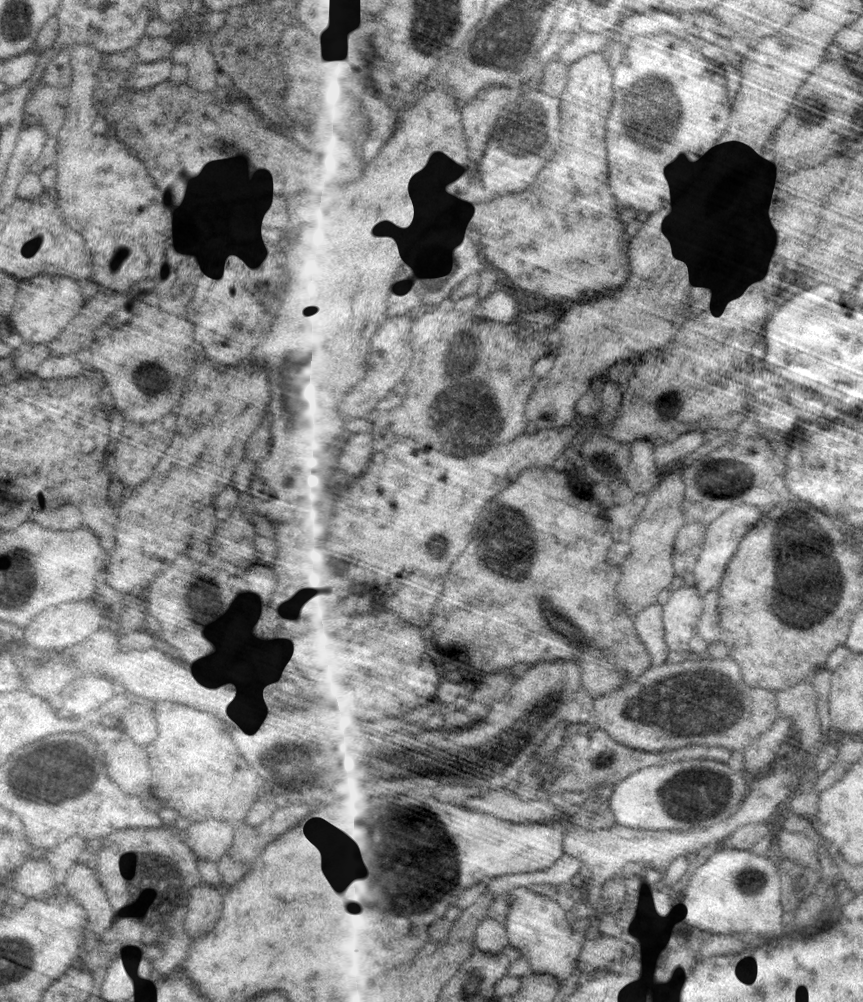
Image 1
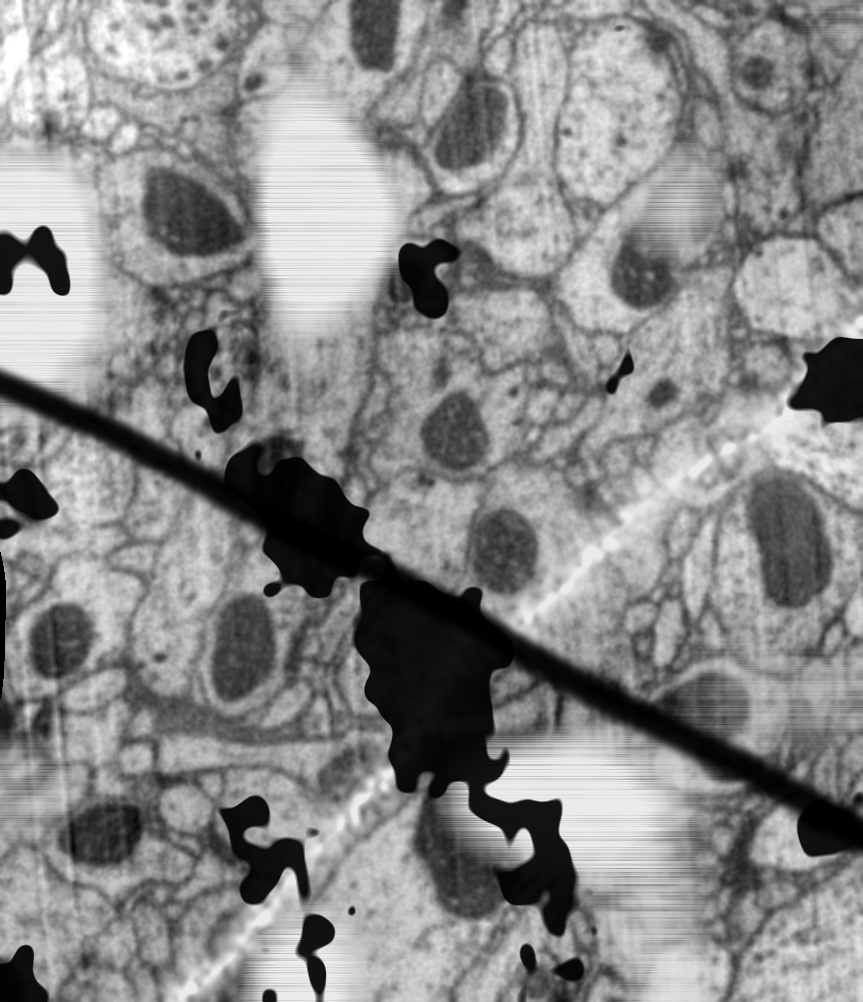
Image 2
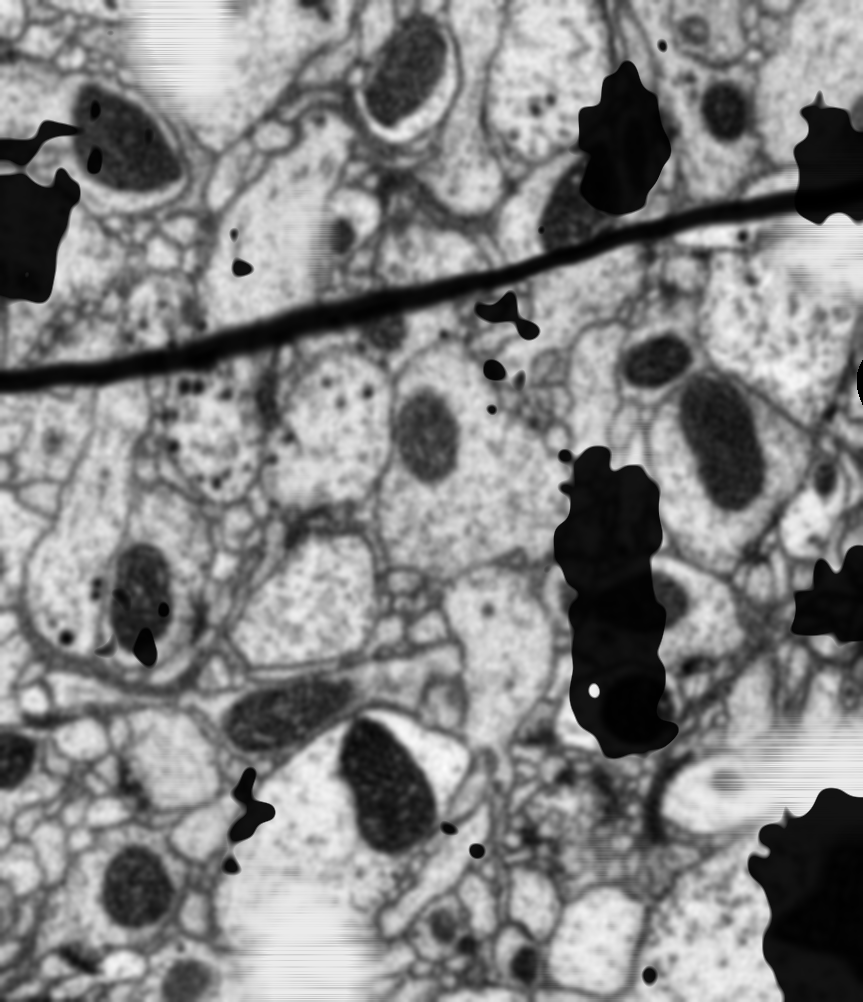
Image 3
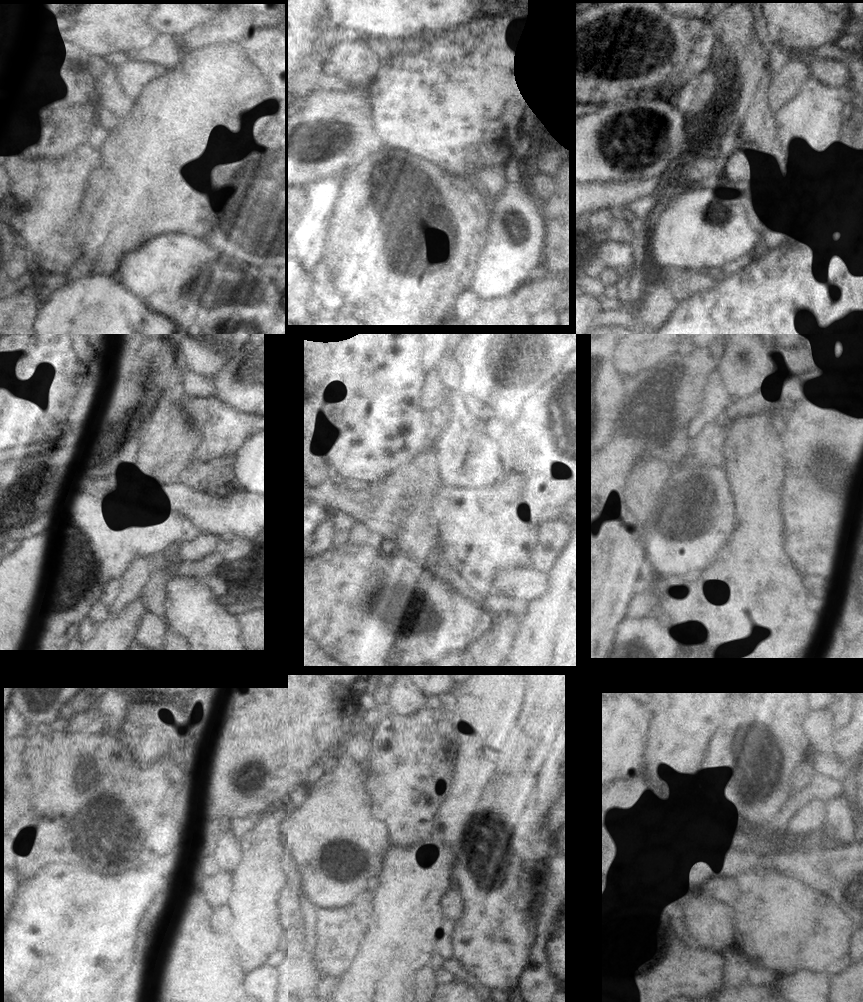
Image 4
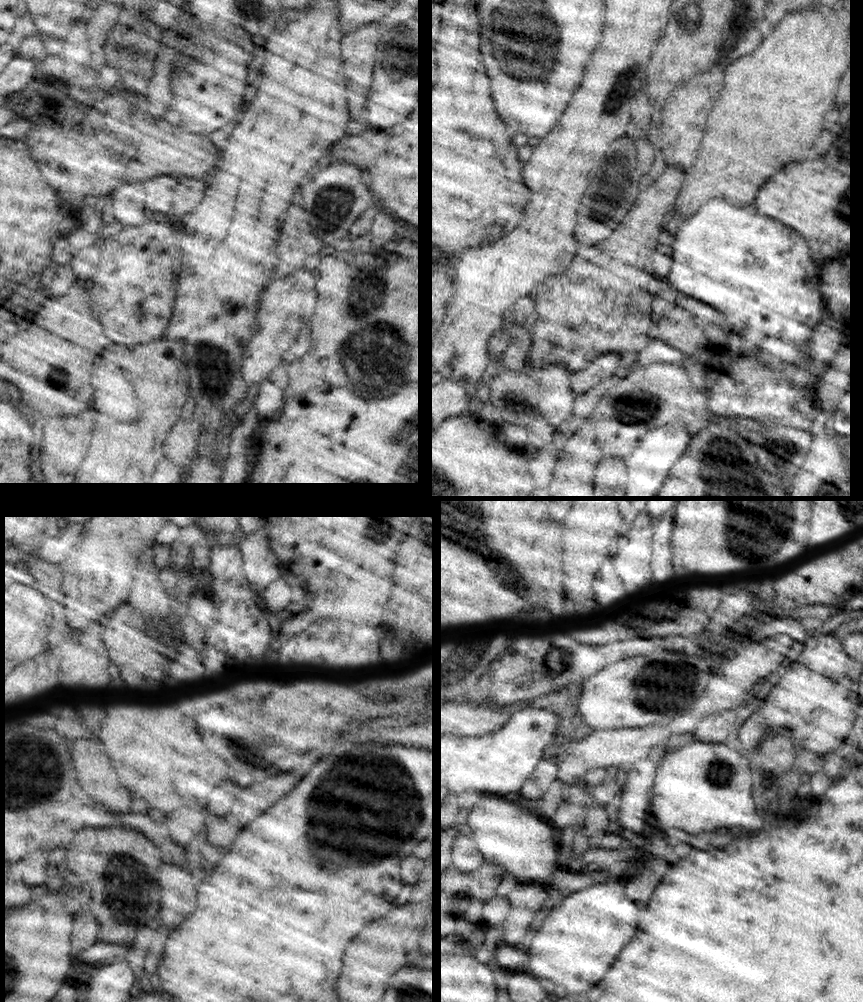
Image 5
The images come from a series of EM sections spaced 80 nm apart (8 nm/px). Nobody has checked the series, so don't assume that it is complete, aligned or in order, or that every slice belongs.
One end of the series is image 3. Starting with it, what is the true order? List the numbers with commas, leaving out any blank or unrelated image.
3, 2, 4, 1, 5

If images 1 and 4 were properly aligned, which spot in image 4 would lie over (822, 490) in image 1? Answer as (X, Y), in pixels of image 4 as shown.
(419, 139)

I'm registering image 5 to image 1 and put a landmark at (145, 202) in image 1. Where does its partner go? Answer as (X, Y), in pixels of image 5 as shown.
(36, 197)

